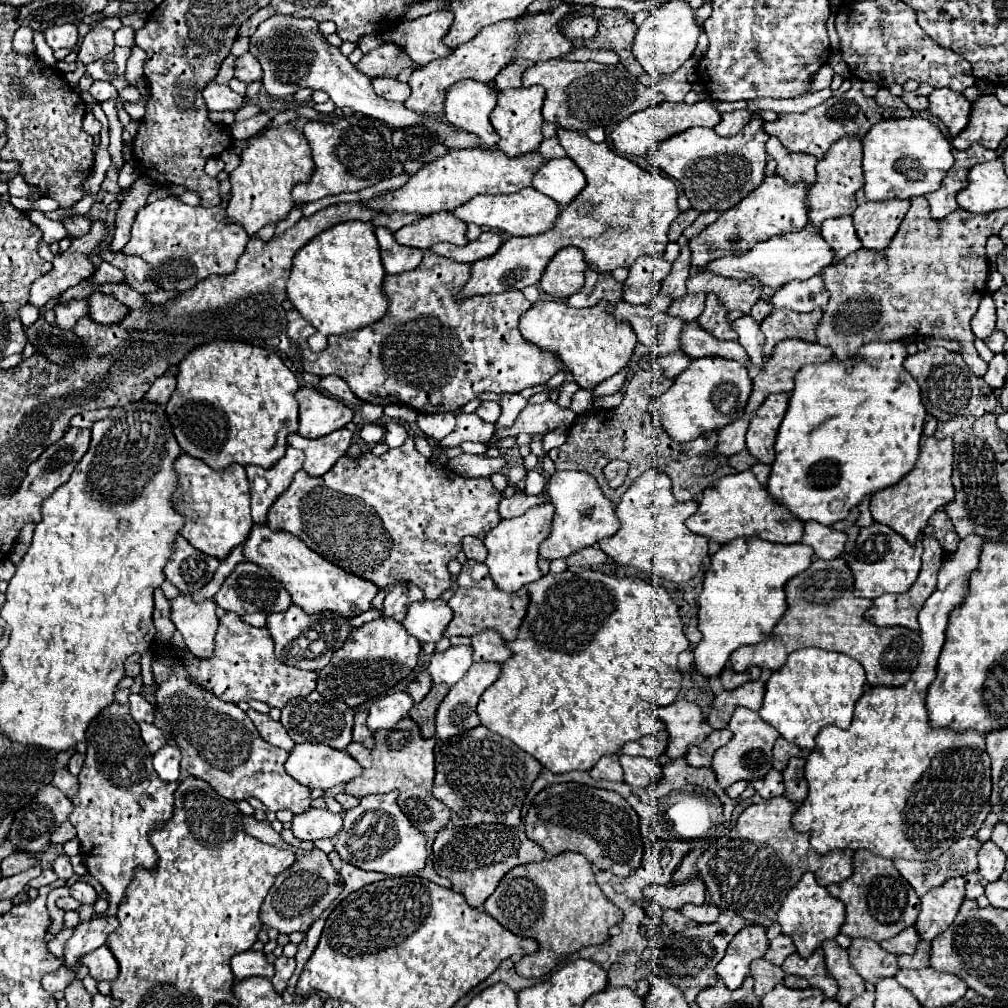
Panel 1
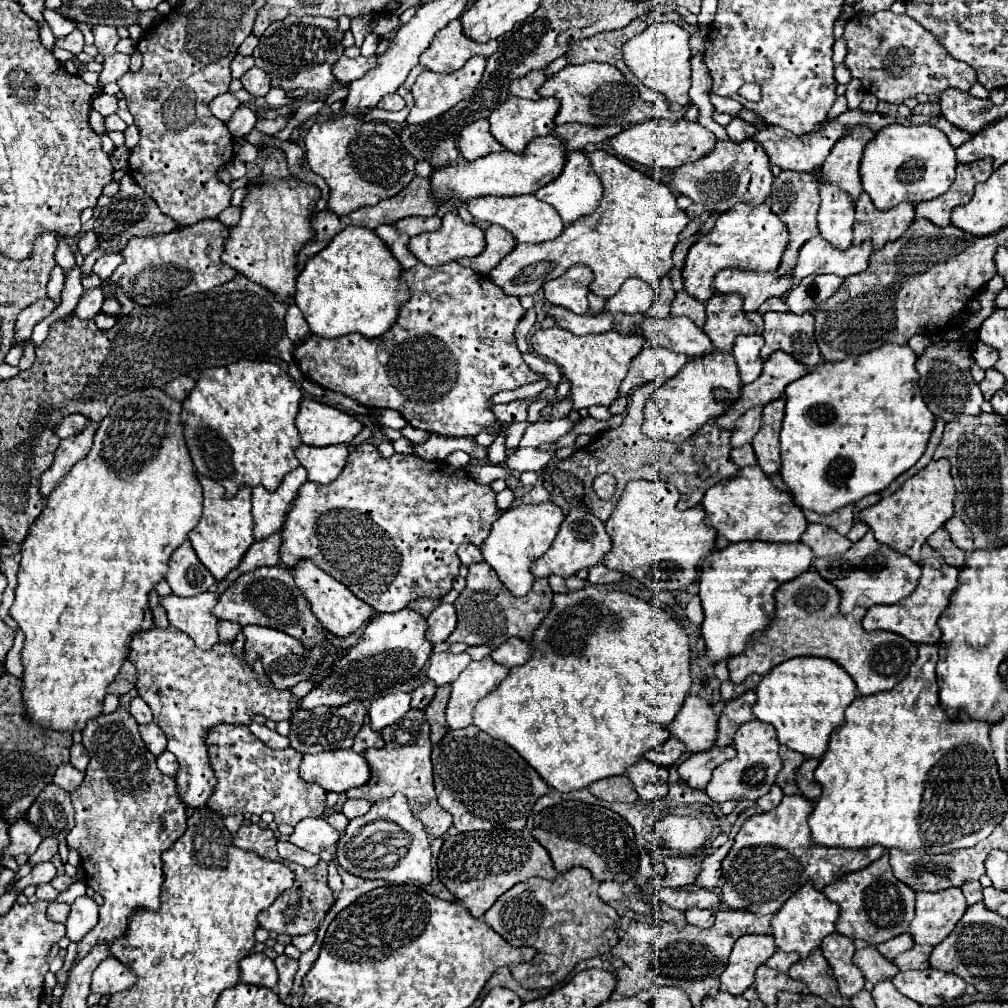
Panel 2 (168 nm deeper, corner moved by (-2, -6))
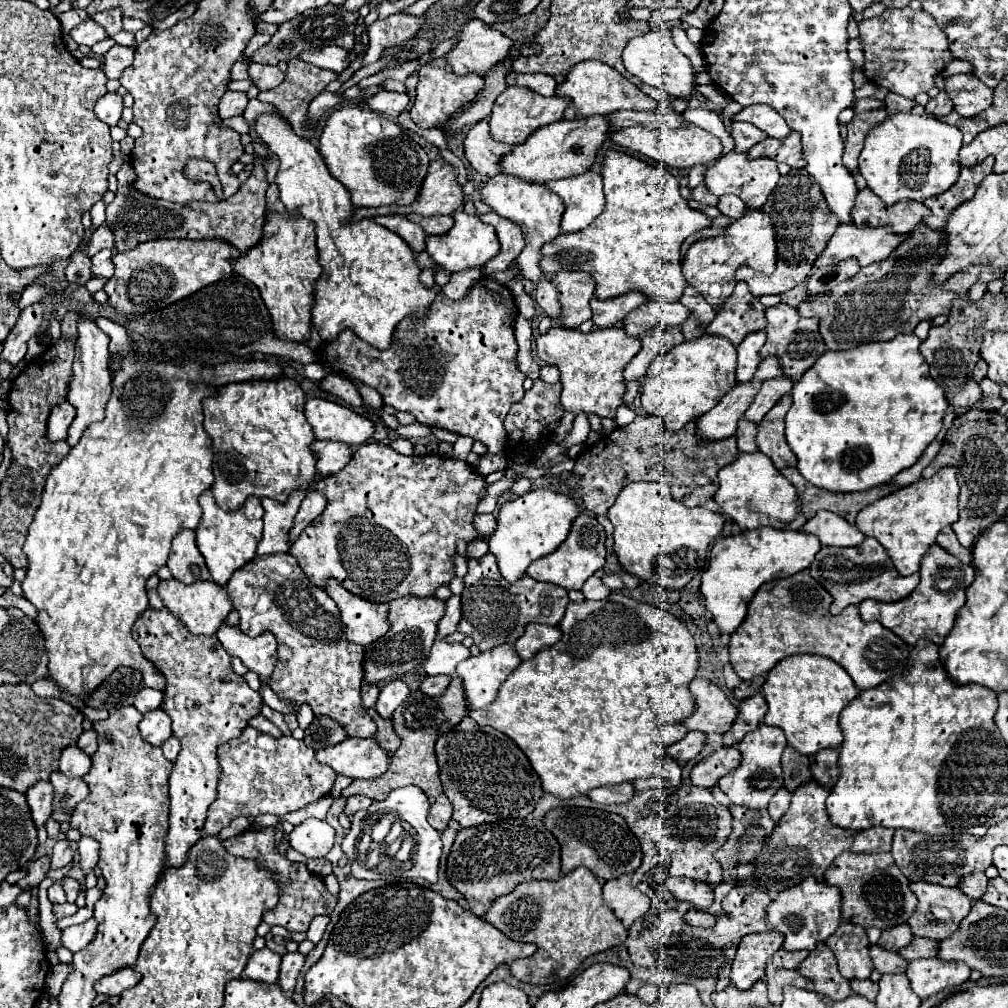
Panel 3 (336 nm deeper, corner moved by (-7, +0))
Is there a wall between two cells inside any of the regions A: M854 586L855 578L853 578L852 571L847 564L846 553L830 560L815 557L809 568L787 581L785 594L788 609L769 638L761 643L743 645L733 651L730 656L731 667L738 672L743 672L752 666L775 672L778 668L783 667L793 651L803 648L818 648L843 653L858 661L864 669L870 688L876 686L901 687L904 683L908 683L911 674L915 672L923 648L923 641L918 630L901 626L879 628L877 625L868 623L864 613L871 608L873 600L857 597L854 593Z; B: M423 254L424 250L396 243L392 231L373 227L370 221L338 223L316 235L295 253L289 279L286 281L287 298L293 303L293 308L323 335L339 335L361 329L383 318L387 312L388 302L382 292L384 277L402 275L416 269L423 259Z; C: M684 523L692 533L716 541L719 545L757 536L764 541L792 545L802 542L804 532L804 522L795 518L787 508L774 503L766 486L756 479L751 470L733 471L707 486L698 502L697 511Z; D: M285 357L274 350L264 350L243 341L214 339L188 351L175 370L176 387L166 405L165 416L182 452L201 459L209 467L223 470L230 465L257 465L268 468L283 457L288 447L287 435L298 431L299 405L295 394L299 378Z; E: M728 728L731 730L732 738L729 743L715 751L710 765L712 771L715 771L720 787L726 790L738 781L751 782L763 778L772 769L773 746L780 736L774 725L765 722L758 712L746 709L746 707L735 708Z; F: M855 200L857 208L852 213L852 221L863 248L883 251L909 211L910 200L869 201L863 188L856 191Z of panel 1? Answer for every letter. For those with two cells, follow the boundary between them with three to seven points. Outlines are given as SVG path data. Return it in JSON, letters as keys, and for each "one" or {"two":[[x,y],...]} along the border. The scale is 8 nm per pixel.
{"A":"one","B":{"two":[[376,228],[374,232],[379,247],[380,262],[386,274]]},"C":"one","D":"one","E":"one","F":"one"}

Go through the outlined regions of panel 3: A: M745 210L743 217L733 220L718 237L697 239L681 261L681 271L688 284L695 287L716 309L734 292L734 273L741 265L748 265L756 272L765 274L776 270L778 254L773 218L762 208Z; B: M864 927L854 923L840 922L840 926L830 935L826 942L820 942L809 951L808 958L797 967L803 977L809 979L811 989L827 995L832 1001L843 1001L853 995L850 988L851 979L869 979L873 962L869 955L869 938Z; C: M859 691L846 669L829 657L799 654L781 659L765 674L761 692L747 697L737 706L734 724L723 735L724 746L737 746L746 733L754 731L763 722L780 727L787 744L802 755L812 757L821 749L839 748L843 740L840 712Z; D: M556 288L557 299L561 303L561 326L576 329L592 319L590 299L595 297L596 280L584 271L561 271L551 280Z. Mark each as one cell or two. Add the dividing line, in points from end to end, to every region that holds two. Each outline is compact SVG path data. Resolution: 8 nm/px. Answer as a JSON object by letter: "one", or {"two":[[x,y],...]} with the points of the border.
{"A":"one","B":{"two":[[826,942],[825,944],[834,955],[837,969],[849,980]]},"C":{"two":[[762,691],[762,696],[767,705],[763,721]]},"D":"one"}

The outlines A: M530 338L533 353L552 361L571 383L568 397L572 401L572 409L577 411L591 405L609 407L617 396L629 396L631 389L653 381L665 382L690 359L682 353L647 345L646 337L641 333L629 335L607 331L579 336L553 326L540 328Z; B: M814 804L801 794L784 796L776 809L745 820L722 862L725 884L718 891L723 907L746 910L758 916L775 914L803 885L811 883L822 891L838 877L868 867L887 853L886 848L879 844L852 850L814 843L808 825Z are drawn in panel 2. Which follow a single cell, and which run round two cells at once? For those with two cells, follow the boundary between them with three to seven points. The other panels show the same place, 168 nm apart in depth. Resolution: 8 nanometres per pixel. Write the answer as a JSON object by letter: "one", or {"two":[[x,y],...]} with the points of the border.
{"A":{"two":[[647,345],[630,361],[627,374],[620,382],[618,388],[620,395]]},"B":"one"}

